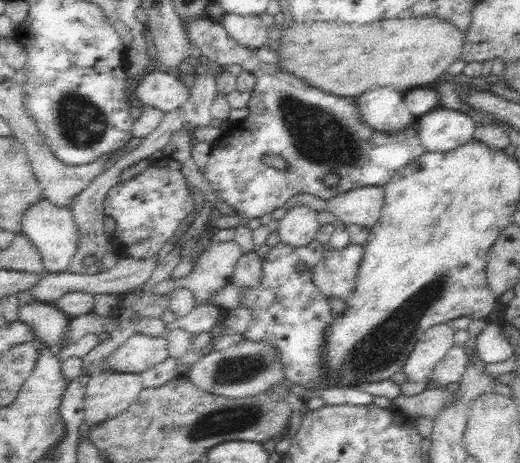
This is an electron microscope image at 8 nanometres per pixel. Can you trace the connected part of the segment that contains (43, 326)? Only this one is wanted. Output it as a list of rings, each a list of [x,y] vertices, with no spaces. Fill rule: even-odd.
[[[34,302],[19,306],[19,318],[27,323],[35,336],[48,348],[63,349],[63,338],[68,330],[69,316],[61,312],[55,304]]]

